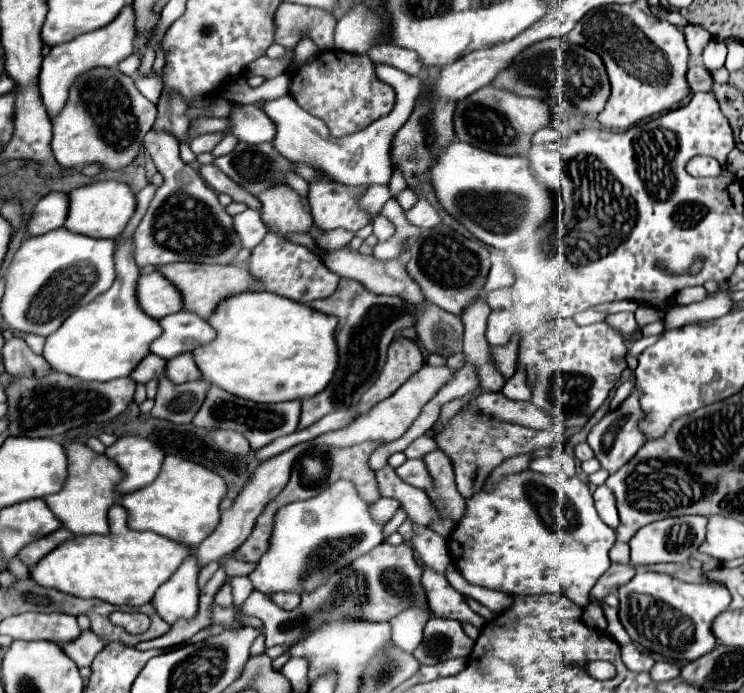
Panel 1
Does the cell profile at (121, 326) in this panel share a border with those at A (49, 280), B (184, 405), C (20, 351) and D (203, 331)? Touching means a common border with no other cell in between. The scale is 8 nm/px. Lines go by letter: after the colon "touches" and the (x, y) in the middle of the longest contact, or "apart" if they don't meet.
A: touches (95, 297)
B: apart
C: touches (46, 361)
D: touches (157, 337)

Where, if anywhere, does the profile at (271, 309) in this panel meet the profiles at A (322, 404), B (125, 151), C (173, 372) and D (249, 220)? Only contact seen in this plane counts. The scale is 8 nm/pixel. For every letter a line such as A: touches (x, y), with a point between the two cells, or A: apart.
A: touches (336, 345)
B: apart
C: touches (197, 365)
D: apart

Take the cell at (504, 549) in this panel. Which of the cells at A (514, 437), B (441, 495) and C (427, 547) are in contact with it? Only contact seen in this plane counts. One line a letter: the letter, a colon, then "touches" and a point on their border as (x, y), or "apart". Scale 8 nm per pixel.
A: touches (474, 493)
B: touches (464, 513)
C: touches (448, 550)

